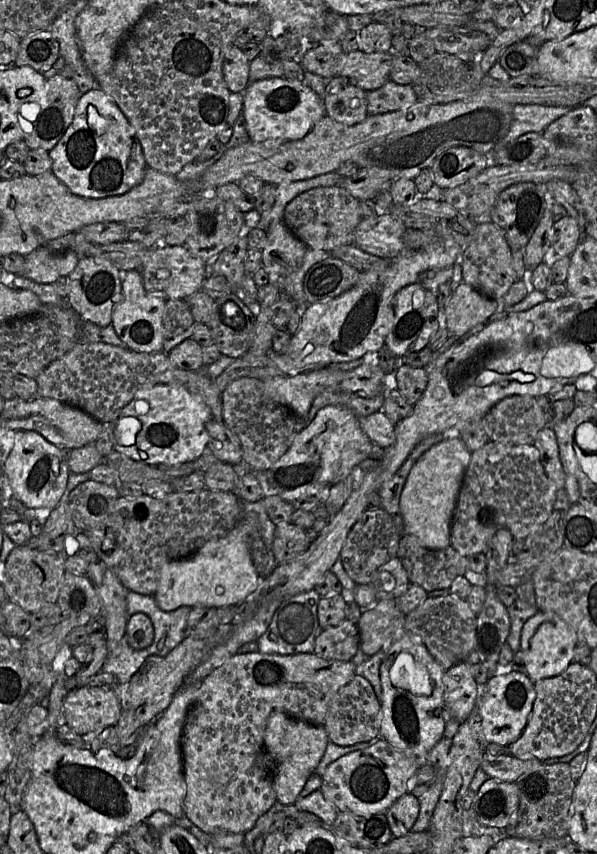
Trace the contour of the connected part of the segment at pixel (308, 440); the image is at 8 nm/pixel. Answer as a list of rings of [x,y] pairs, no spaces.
[[[328,405],[319,410],[312,421],[306,422],[304,428],[294,438],[289,449],[270,469],[253,472],[266,473],[272,495],[277,495],[287,502],[294,502],[301,498],[315,496],[323,490],[329,490],[330,492],[330,489],[349,475],[354,467],[370,458],[372,446],[372,441],[361,427],[360,418],[345,406]]]

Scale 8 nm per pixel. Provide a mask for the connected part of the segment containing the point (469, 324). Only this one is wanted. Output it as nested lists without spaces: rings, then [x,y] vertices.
[[[461,282],[453,290],[446,304],[445,329],[450,336],[459,338],[475,326],[487,323],[490,316],[498,310],[498,301]]]

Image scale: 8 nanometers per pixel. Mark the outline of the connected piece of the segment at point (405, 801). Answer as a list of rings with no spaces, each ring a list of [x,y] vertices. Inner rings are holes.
[[[411,793],[399,797],[387,810],[386,816],[393,838],[406,835],[415,823],[419,812],[419,801]]]

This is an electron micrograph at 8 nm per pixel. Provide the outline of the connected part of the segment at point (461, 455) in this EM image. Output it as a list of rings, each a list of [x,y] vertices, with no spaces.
[[[460,438],[441,441],[419,458],[408,476],[400,497],[404,532],[415,536],[427,548],[451,545],[451,522],[471,453]]]

